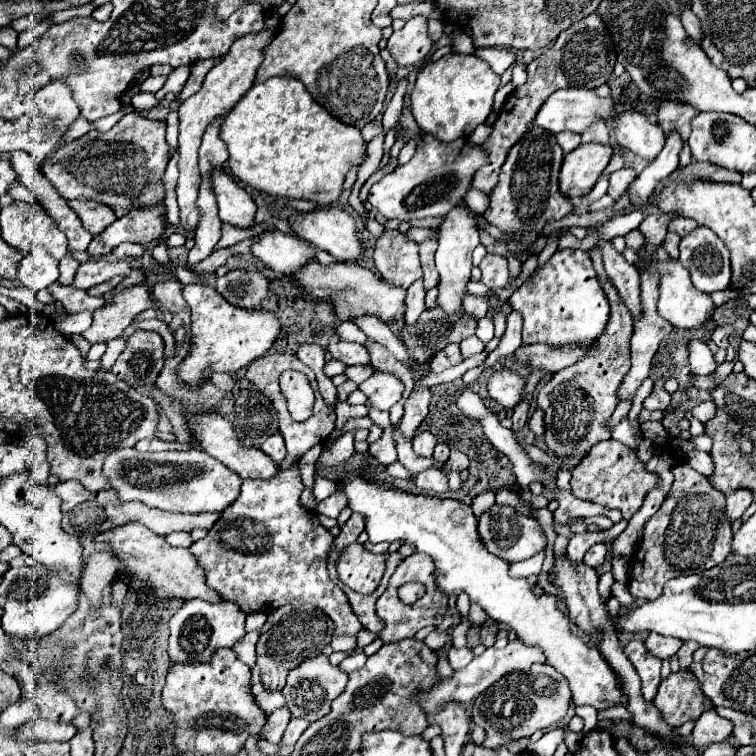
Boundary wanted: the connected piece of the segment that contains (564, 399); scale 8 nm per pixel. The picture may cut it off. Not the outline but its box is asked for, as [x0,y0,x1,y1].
[537,246,633,472]

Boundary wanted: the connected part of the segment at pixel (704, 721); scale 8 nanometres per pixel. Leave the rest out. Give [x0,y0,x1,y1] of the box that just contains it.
[691,708,733,748]

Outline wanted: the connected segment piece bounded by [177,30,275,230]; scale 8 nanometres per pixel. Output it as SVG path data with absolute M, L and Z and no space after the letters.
M261 30L241 36L233 42L231 50L209 70L209 74L203 80L203 86L197 94L187 98L179 106L179 182L177 182L177 202L181 210L181 226L187 230L193 230L199 222L199 208L195 206L197 192L199 192L199 168L197 168L197 150L203 138L203 132L207 130L207 124L211 124L215 118L229 112L237 100L253 86L257 68L263 62L263 50L273 40L275 30Z

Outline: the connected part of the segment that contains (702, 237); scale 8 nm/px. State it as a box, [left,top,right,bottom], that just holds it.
[679,226,731,292]

